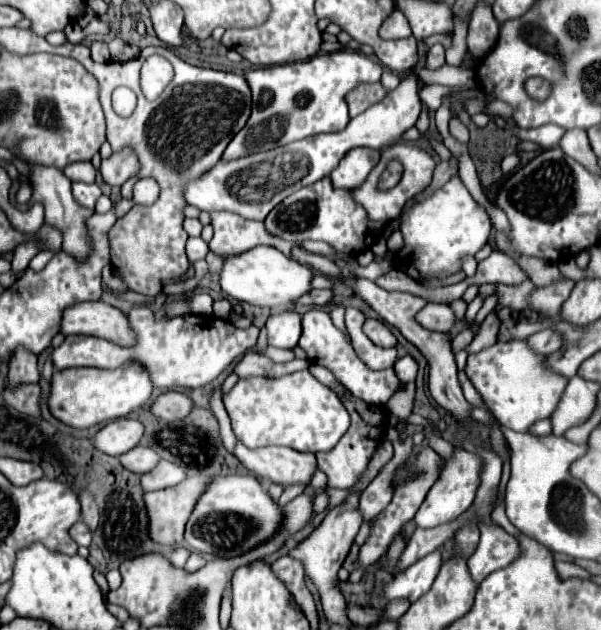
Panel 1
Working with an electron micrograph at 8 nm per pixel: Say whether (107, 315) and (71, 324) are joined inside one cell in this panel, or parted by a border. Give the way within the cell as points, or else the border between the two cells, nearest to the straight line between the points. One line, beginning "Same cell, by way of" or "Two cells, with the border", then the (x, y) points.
Same cell, by way of (98, 320)

